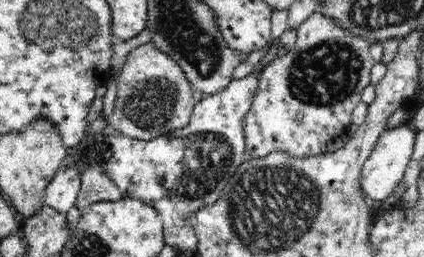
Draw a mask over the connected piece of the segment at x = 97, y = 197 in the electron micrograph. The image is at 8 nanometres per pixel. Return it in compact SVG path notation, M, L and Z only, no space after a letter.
M100 163L90 165L81 176L81 189L79 189L75 205L84 211L88 205L98 201L119 201L123 197L121 190L115 186L113 179L101 168Z

